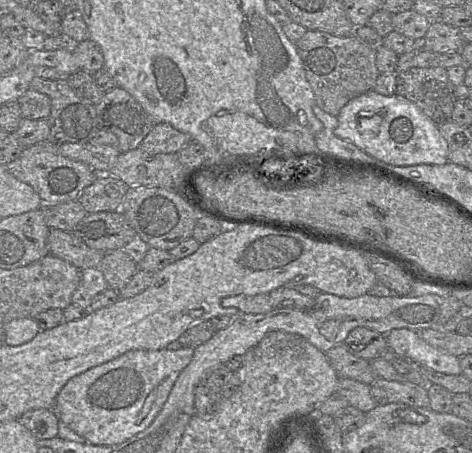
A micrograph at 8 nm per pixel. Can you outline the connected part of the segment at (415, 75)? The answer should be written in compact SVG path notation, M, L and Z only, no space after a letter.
M411 67L395 75L395 93L416 105L428 118L441 124L452 117L456 97L448 68Z

